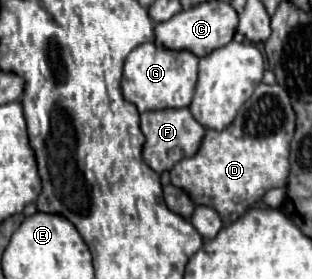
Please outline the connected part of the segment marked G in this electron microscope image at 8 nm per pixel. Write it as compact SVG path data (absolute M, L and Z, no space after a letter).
M146 42L134 48L124 62L122 94L128 102L136 104L138 112L184 108L190 104L194 96L196 78L198 78L198 56L196 54L188 50L158 48L154 42Z

